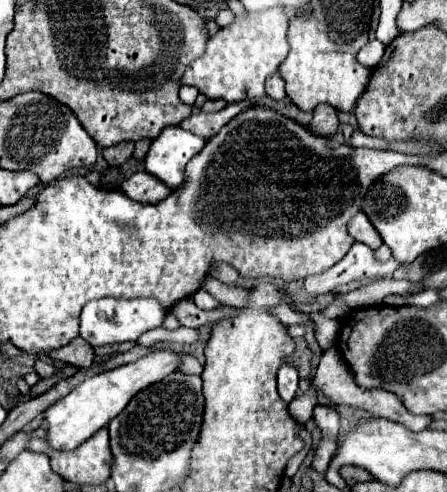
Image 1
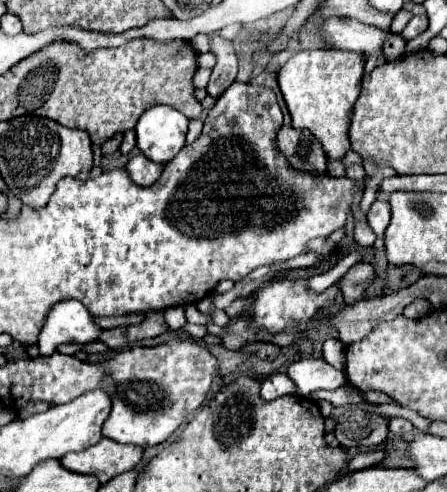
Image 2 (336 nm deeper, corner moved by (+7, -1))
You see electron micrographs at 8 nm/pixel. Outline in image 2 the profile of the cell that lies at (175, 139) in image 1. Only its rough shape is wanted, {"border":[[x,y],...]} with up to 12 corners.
{"border":[[154,106],[134,130],[142,154],[166,164],[186,142],[188,118]]}

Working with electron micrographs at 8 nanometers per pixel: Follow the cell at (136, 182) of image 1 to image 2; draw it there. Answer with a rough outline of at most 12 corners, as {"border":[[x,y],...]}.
{"border":[[138,154],[126,164],[130,180],[152,186],[162,174],[162,164]]}

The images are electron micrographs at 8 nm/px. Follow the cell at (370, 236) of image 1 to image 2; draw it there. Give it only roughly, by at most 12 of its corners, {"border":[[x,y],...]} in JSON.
{"border":[[376,200],[368,212],[368,224],[376,238],[384,238],[390,222],[390,206]]}

